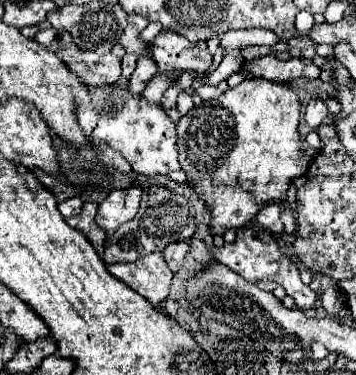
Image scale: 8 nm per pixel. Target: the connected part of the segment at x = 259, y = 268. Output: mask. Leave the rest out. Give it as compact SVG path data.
M258 227L238 229L236 231L236 241L232 245L212 247L212 255L216 257L218 263L230 267L232 271L236 271L240 277L244 277L250 283L256 283L256 281L262 281L262 279L276 281L296 301L298 309L310 309L310 307L314 307L314 303L318 299L318 295L308 285L302 283L296 263L288 255L280 253L280 247L278 247L276 239L270 233L266 233L264 229L258 229Z

